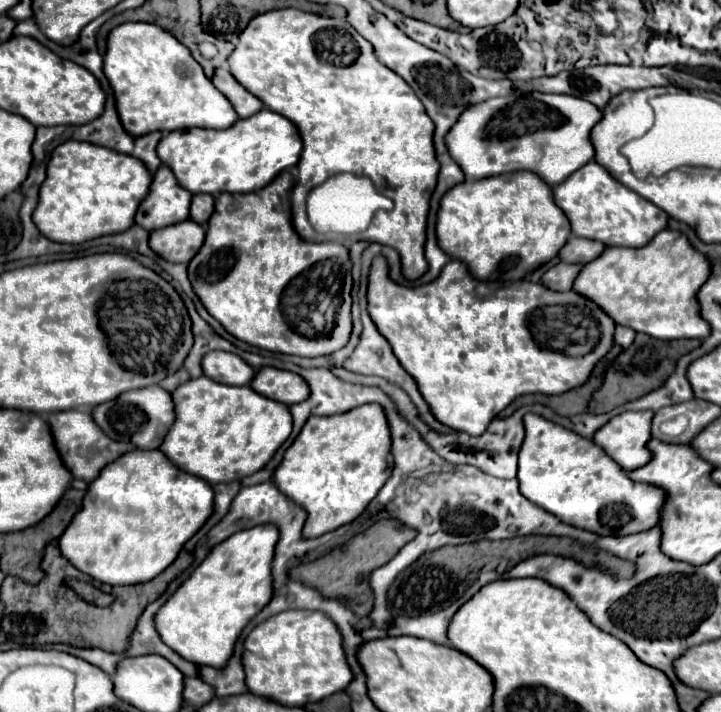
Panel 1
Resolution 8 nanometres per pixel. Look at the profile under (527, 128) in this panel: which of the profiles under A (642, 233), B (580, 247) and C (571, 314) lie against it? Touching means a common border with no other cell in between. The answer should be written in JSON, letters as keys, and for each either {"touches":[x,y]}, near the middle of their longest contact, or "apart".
{"A":{"touches":[573,173]},"B":"apart","C":"apart"}

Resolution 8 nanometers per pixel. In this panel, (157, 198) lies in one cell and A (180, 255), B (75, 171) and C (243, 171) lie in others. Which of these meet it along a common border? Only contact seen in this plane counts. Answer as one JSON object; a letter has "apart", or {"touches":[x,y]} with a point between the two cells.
{"A":{"touches":[169,225]},"B":{"touches":[142,199]},"C":{"touches":[176,179]}}

